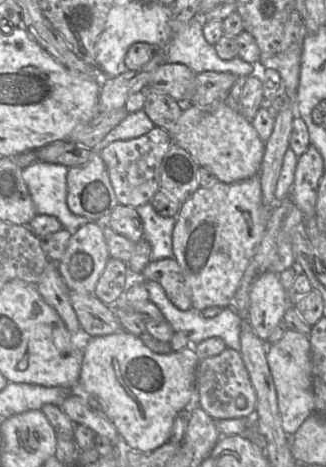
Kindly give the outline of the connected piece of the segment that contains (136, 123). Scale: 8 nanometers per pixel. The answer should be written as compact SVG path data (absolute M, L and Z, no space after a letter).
M144 109L129 113L100 142L98 142L92 150L100 152L114 141L140 137L151 131L154 127L155 125L149 119Z

